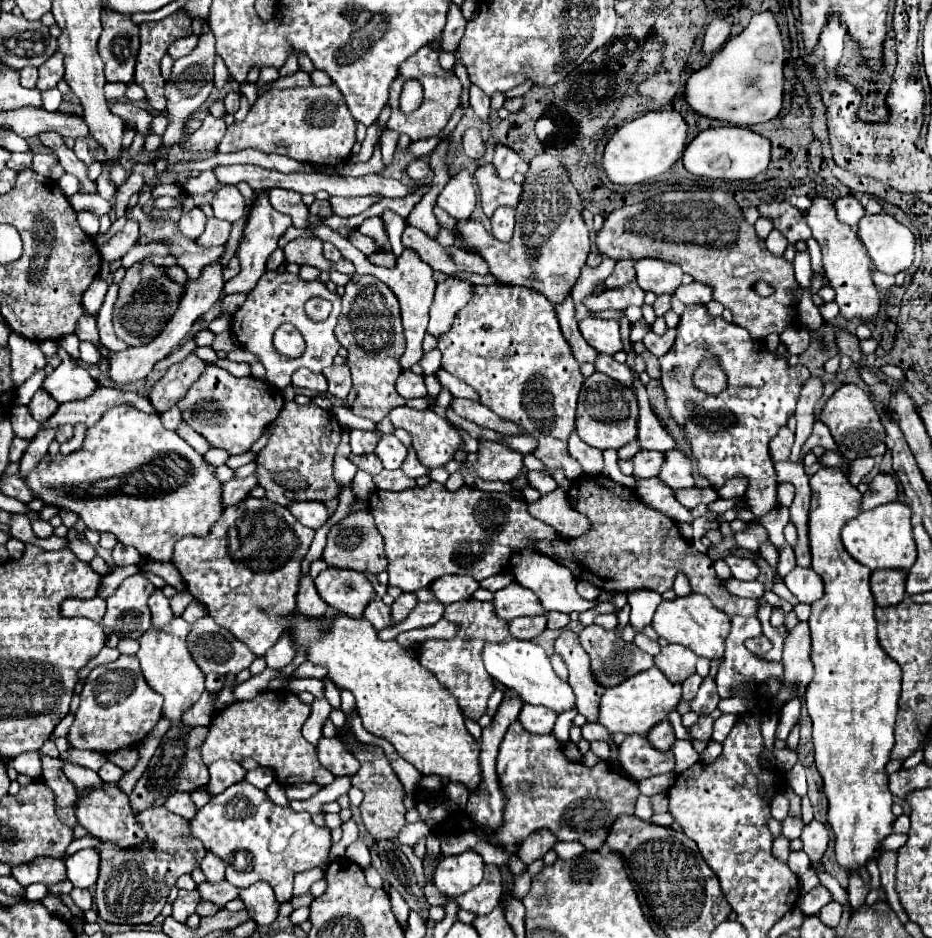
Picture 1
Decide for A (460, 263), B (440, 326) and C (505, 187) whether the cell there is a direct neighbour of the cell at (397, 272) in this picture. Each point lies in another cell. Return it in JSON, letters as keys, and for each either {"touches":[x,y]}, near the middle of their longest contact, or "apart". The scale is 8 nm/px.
{"A":{"touches":[422,259]},"B":{"touches":[430,306]},"C":"apart"}

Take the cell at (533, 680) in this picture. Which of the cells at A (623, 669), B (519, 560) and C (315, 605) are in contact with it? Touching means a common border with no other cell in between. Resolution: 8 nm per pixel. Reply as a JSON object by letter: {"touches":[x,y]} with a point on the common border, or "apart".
{"A":"apart","B":"apart","C":"apart"}

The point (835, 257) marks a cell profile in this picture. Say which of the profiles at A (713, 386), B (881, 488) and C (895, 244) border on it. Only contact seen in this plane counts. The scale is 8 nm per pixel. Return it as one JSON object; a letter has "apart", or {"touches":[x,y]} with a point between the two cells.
{"A":"apart","B":"apart","C":{"touches":[864,249]}}

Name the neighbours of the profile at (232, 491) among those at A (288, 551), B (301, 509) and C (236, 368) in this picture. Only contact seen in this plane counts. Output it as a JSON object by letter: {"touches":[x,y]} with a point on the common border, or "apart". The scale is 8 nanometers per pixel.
{"A":{"touches":[238,503]},"B":"apart","C":"apart"}

